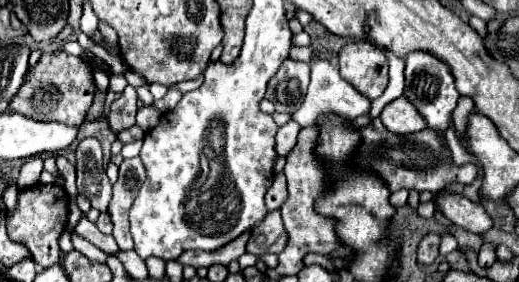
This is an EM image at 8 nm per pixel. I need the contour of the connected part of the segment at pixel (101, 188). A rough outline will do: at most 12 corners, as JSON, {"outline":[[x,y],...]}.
{"outline":[[96,138],[76,148],[78,194],[106,212],[112,184]]}

